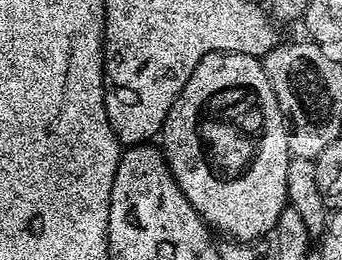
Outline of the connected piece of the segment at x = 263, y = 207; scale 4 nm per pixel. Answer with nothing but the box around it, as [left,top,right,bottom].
[158,51,290,241]

